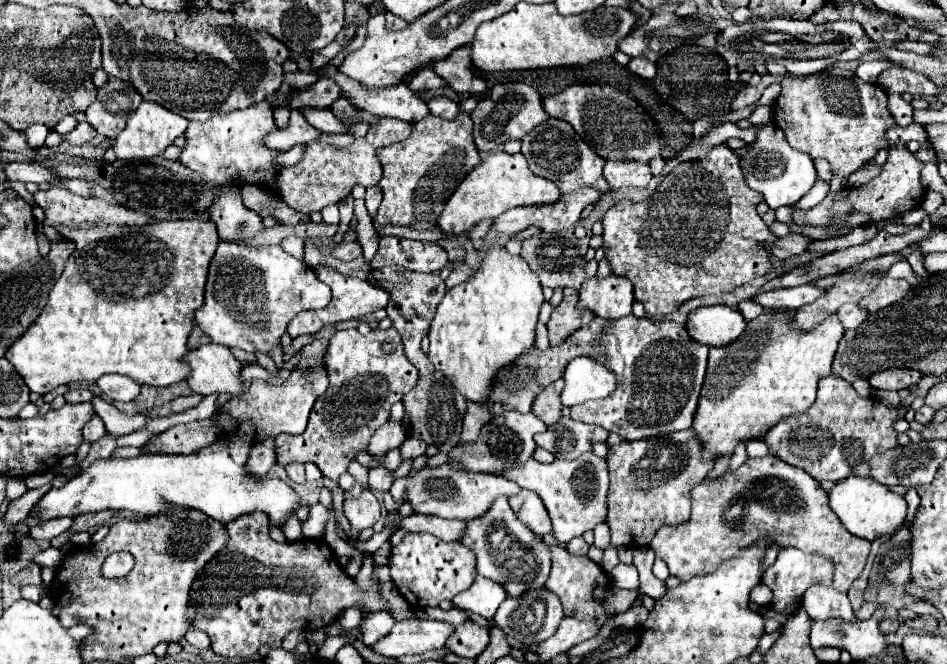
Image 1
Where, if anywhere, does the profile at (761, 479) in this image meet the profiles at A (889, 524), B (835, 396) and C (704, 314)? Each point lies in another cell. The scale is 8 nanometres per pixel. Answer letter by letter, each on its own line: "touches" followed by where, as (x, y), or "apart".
A: touches (843, 523)
B: touches (795, 467)
C: apart

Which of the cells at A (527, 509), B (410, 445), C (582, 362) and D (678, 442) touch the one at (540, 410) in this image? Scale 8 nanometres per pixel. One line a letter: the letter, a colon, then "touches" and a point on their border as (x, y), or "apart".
A: apart
B: apart
C: touches (561, 391)
D: apart

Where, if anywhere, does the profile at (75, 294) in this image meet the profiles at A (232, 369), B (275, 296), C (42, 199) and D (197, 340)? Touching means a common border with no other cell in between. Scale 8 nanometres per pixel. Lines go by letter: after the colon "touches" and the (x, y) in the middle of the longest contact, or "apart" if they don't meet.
A: touches (186, 364)
B: touches (205, 281)
C: touches (112, 224)
D: touches (188, 336)

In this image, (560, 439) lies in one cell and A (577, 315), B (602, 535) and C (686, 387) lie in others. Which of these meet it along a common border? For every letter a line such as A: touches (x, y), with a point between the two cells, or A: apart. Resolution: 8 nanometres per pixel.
A: apart
B: apart
C: touches (589, 423)

